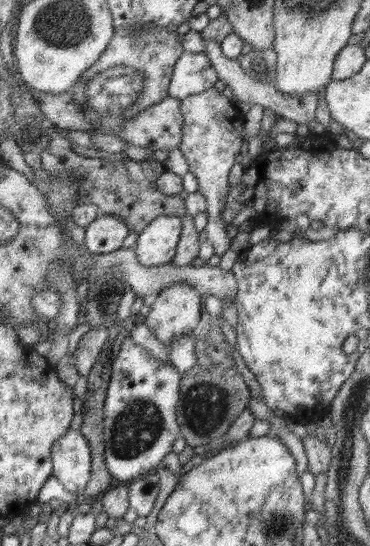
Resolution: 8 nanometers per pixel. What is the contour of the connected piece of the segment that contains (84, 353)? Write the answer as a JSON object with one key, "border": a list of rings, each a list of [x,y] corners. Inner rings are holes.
{"border":[[[94,327],[80,338],[74,351],[74,364],[80,375],[83,375],[83,377],[89,375],[101,350],[110,341],[110,335],[106,327]]]}

